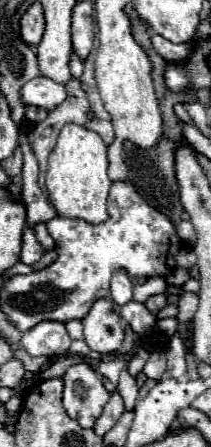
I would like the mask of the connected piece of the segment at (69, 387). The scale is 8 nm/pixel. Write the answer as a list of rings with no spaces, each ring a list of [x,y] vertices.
[[[74,364],[64,374],[64,408],[82,428],[94,428],[110,392],[102,384],[102,376],[88,364]]]

